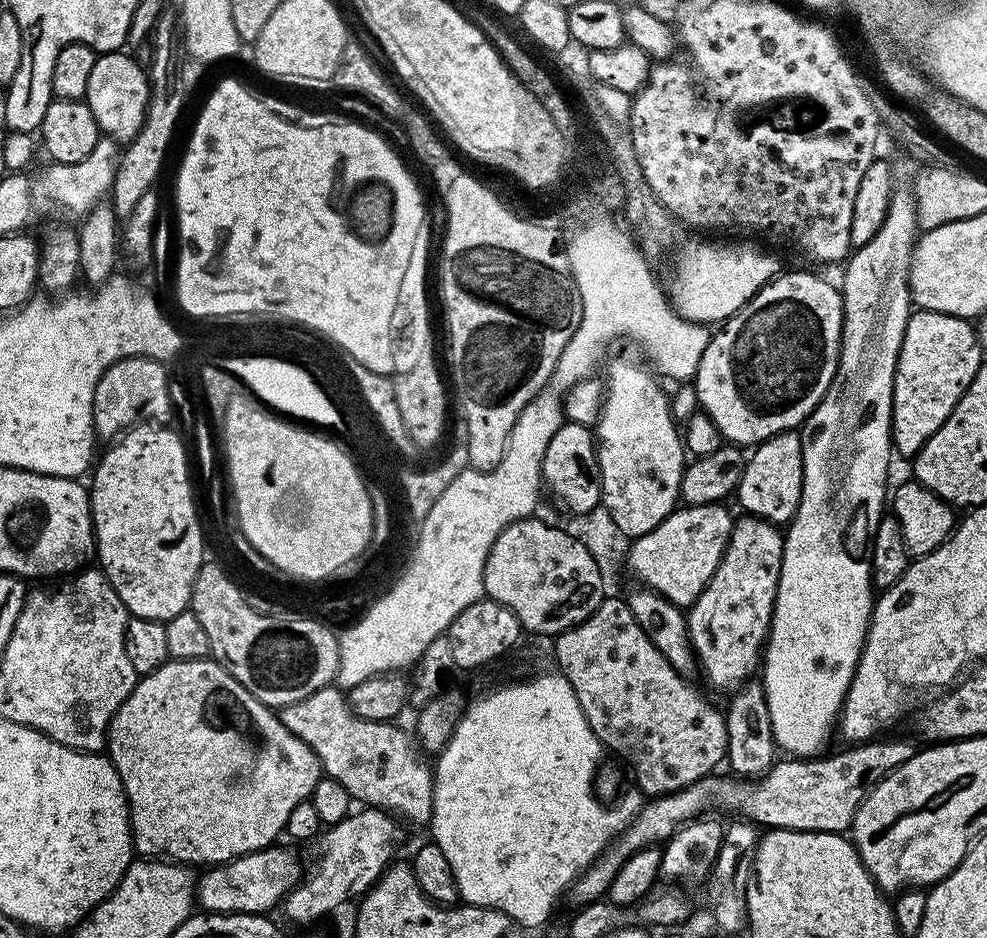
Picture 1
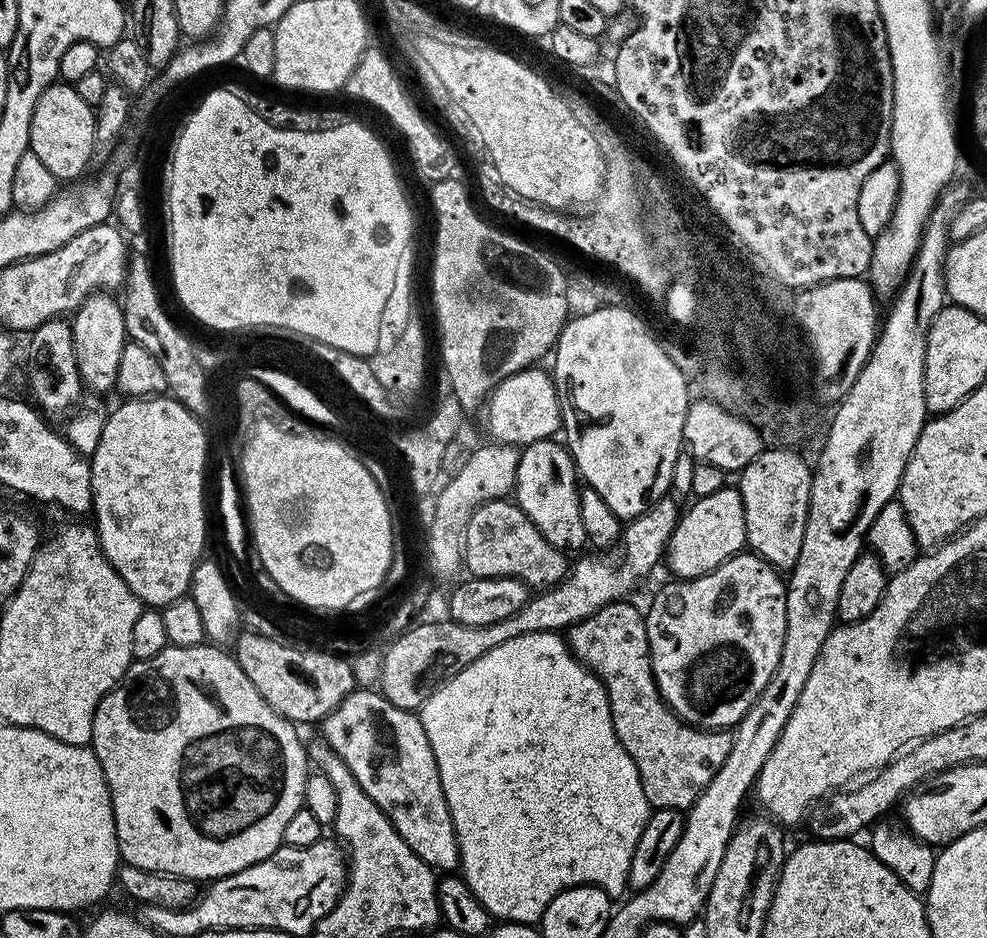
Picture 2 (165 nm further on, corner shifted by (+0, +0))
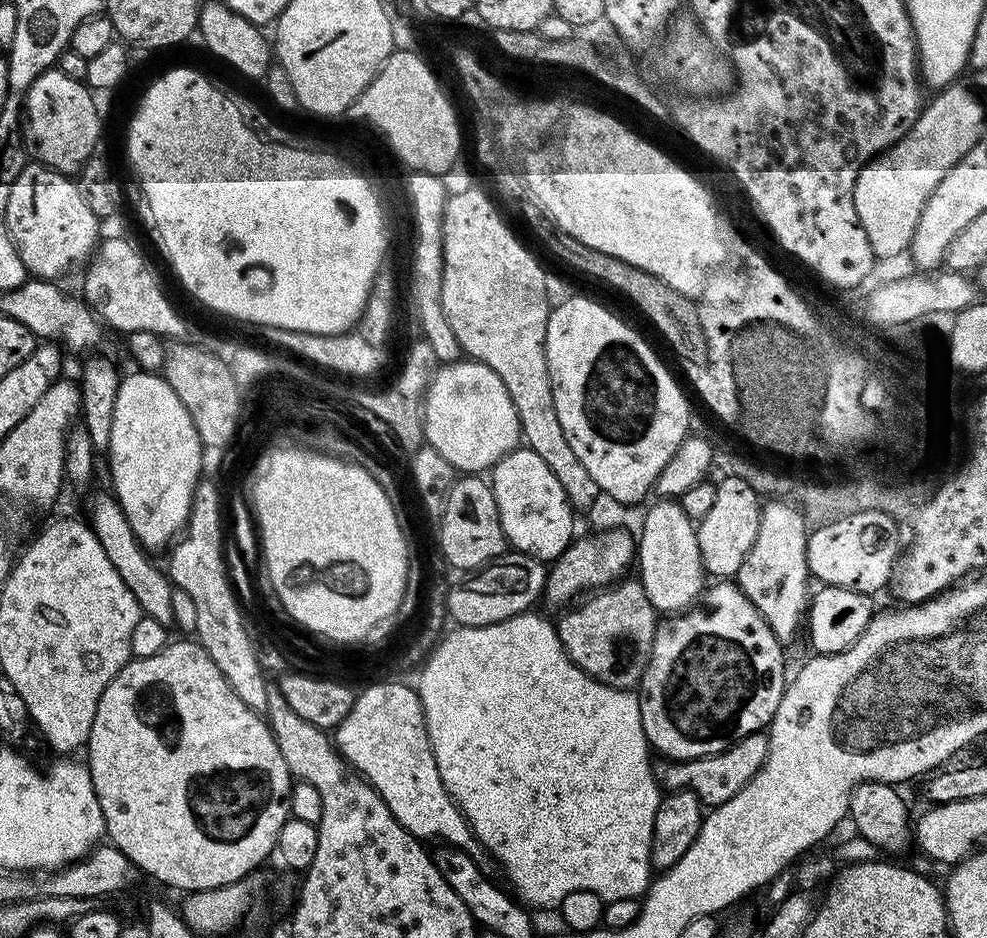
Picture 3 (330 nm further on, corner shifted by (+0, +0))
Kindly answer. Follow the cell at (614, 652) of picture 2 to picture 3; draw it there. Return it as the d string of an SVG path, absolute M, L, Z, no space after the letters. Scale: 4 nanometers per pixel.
M767 731L755 732L737 740L726 751L713 756L703 756L693 760L661 759L661 764L659 761L654 771L657 781L665 789L674 792L692 792L699 798L701 805L713 809L722 802L730 802L730 798L734 798L734 794L738 794L738 790L742 790L742 786L746 786L746 782L750 782L754 774L760 772L760 767L766 762L767 753Z

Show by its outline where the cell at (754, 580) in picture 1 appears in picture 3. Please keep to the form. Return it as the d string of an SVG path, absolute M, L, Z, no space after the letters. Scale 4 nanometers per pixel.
M713 584L699 606L657 623L652 656L638 685L646 738L669 760L713 756L737 740L765 731L786 687L782 642L766 618L739 584Z

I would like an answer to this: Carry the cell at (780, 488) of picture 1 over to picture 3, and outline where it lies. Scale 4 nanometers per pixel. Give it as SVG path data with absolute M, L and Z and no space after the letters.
M769 499L763 505L760 514L758 538L754 542L754 546L750 548L750 554L746 554L742 566L736 571L734 577L735 583L739 584L746 594L746 598L750 598L750 602L754 602L754 606L760 611L762 618L766 618L770 630L774 630L774 634L781 642L794 639L796 631L799 628L801 631L806 620L810 603L810 587L808 588L808 580L810 581L808 571L809 531L810 527L804 521L801 509L797 505L789 503L786 499Z

